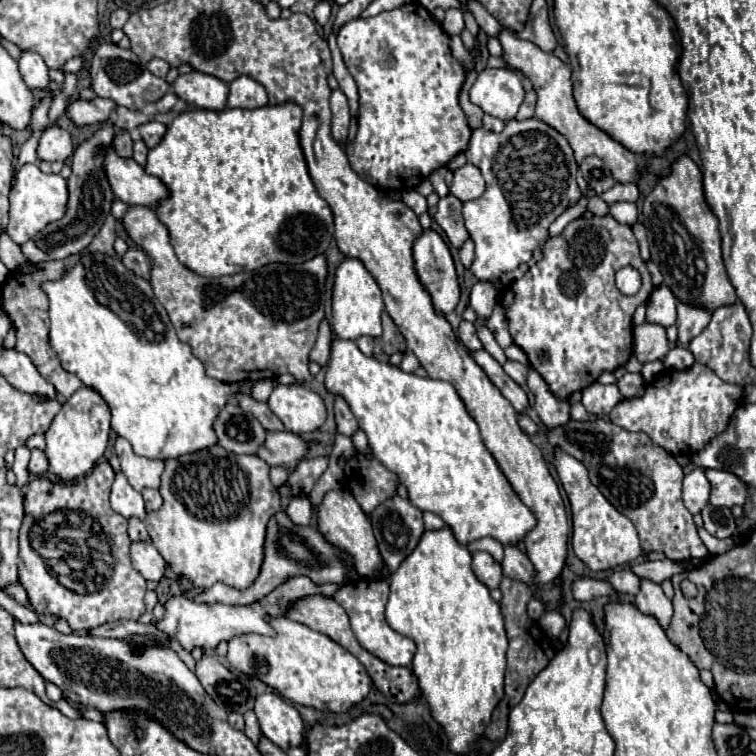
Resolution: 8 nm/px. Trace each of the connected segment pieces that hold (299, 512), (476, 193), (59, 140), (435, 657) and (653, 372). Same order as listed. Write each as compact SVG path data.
M295 496L289 502L285 514L289 516L289 520L293 524L309 526L311 524L311 500L309 500L309 496Z
M467 162L459 170L455 170L455 178L453 178L449 190L461 202L475 200L485 192L485 180L483 180L479 168L475 168L471 162Z
M49 126L37 146L39 160L55 162L55 160L67 160L73 154L73 140L71 134L65 128Z
M449 526L425 530L417 548L391 574L389 584L391 594L385 618L393 630L409 636L417 644L411 668L419 680L419 688L423 688L423 696L431 706L433 718L445 728L449 748L457 754L467 754L475 738L479 738L491 722L491 712L503 698L507 636L499 604L491 598L489 588L473 574L471 552L457 542Z
M655 360L655 362L645 362L643 364L643 368L641 368L641 374L643 374L643 378L647 380L647 382L651 382L657 374L661 374L665 370L665 366L663 366L663 362L661 360Z

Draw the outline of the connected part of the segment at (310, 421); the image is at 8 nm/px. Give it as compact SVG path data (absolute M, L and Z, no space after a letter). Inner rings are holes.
M275 386L269 408L285 424L285 430L297 434L317 430L327 418L323 398L307 386Z

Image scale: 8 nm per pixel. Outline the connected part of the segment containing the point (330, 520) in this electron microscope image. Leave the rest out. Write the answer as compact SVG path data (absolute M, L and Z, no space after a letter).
M331 490L325 494L321 508L319 508L319 532L323 534L323 538L329 544L333 544L335 548L341 548L343 552L347 552L353 558L355 570L359 576L383 578L383 566L385 564L383 564L383 558L377 550L371 522L367 518L367 514L361 510L361 506L357 504L357 500L353 498L353 494L345 492L345 490Z

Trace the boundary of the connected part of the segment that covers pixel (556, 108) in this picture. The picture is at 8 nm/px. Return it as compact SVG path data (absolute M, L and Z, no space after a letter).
M505 28L497 38L499 38L501 46L503 46L503 60L509 66L513 66L513 68L523 70L531 78L531 82L535 86L535 92L537 92L537 98L539 98L537 106L535 106L535 118L539 118L545 124L553 126L557 132L561 132L569 140L571 148L575 150L577 162L581 162L587 154L595 154L611 170L615 182L621 182L621 184L637 182L637 176L639 176L637 154L633 154L623 144L619 144L617 140L613 140L607 132L603 132L601 128L597 128L595 124L591 124L589 120L585 120L581 116L581 112L577 110L577 104L575 104L575 98L573 98L573 82L571 82L571 70L569 70L569 66L563 64L555 54L543 52L533 42L517 38L509 28Z

